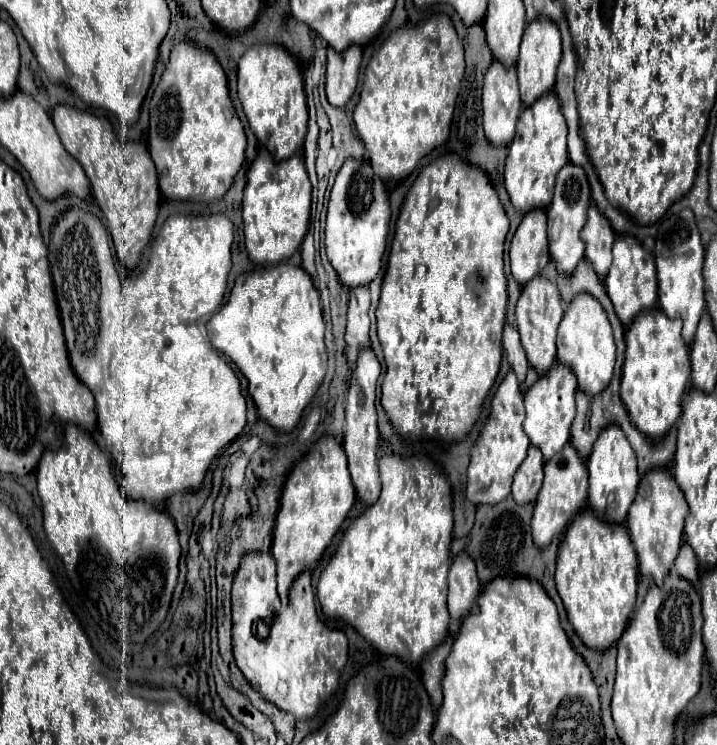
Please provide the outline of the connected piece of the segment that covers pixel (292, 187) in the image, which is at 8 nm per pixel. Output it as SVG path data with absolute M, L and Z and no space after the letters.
M261 147L247 171L247 185L243 191L243 233L249 259L253 263L275 263L291 257L301 245L311 211L311 183L303 157L297 153L285 161L275 161L271 153Z

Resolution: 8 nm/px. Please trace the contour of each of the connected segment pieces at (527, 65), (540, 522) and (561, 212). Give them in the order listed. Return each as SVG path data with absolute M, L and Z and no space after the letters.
M541 15L525 27L523 41L521 41L521 53L519 53L519 59L517 59L519 89L521 89L521 99L523 99L525 105L535 103L535 99L539 99L545 91L553 89L559 59L561 59L561 33L559 33L559 27L551 19Z
M567 443L559 451L559 455L551 457L545 463L543 473L545 473L543 487L537 495L535 513L533 513L533 521L531 521L531 533L533 533L535 545L539 549L547 547L555 535L561 535L565 531L565 527L569 525L569 521L577 515L577 511L581 511L585 507L585 501L587 501L587 467L571 443Z
M567 163L559 175L557 175L557 183L555 183L555 195L553 201L547 209L547 219L549 219L549 251L551 251L551 259L557 263L557 269L561 273L571 273L577 263L583 259L583 241L579 237L583 223L585 223L585 211L591 203L591 191L589 191L589 183L587 183L587 175L581 167Z

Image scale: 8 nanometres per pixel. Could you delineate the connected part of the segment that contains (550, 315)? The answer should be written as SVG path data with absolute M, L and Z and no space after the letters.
M541 275L531 279L523 287L521 297L517 301L517 329L521 333L521 343L525 347L527 361L529 361L529 365L533 365L533 369L539 375L543 375L557 359L555 335L557 335L557 325L559 325L561 317L563 317L563 307L561 307L561 297L559 297L557 285L547 281Z

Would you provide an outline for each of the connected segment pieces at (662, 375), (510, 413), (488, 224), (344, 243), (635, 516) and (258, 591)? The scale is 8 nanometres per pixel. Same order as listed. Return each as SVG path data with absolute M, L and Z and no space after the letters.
M663 309L641 311L625 335L625 363L621 377L621 399L635 427L651 437L663 437L681 415L681 399L689 385L689 347L681 337L681 319L671 319Z
M509 371L501 385L497 387L493 401L491 401L491 409L489 409L489 417L483 425L483 429L479 431L477 441L473 443L469 457L469 471L467 471L467 499L473 505L497 505L501 503L509 491L511 491L511 483L513 483L513 475L519 469L519 465L523 463L527 449L529 449L529 439L523 431L523 419L525 419L525 411L523 411L523 393L519 389L519 381L515 377L513 371Z
M447 153L421 169L421 173L417 175L413 187L409 189L409 193L403 201L403 207L401 207L401 213L399 213L399 219L395 225L395 237L391 243L387 271L383 277L383 287L381 287L381 299L379 299L377 307L377 333L381 347L383 347L383 357L387 363L381 403L383 403L383 409L389 417L389 421L399 431L399 435L413 437L413 439L441 437L447 441L459 441L467 435L467 431L477 421L479 409L497 379L501 351L503 351L501 333L503 333L505 311L507 311L507 279L503 273L503 243L505 243L507 233L509 233L509 219L507 219L505 209L497 197L495 187L491 185L489 177L483 173L483 169L479 169L471 163L465 163L455 153Z
M349 157L335 177L327 207L325 249L333 269L339 273L339 281L347 287L359 287L371 283L381 269L381 257L387 245L389 233L389 195L383 179L379 179L367 159Z
M651 469L643 475L637 487L635 503L631 503L631 511L627 515L627 529L637 551L641 573L651 577L655 583L659 583L659 579L663 579L663 575L667 575L673 567L675 555L681 547L683 523L687 513L689 509L685 503L685 495L677 487L669 469Z
M271 551L243 555L231 589L233 653L237 667L267 701L273 701L275 695L285 697L287 705L283 707L297 719L309 719L317 713L319 705L337 689L339 673L347 661L347 637L325 627L317 615L311 589L311 575L305 569L293 581L287 603L281 603Z

